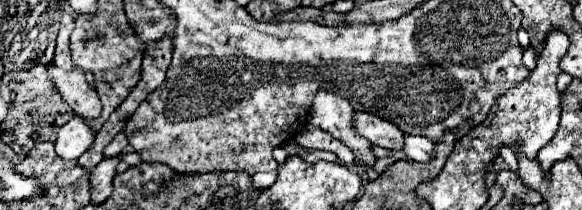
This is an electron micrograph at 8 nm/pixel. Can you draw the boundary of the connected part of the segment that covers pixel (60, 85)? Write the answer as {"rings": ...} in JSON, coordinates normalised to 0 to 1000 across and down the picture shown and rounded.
{"rings":[[[91,290],[77,310],[84,367],[91,376],[105,462],[119,490],[119,510],[132,548],[146,548],[153,567],[167,567],[174,538],[174,481],[167,433],[149,395],[146,338],[139,319],[125,319],[119,338],[98,319]]]}

